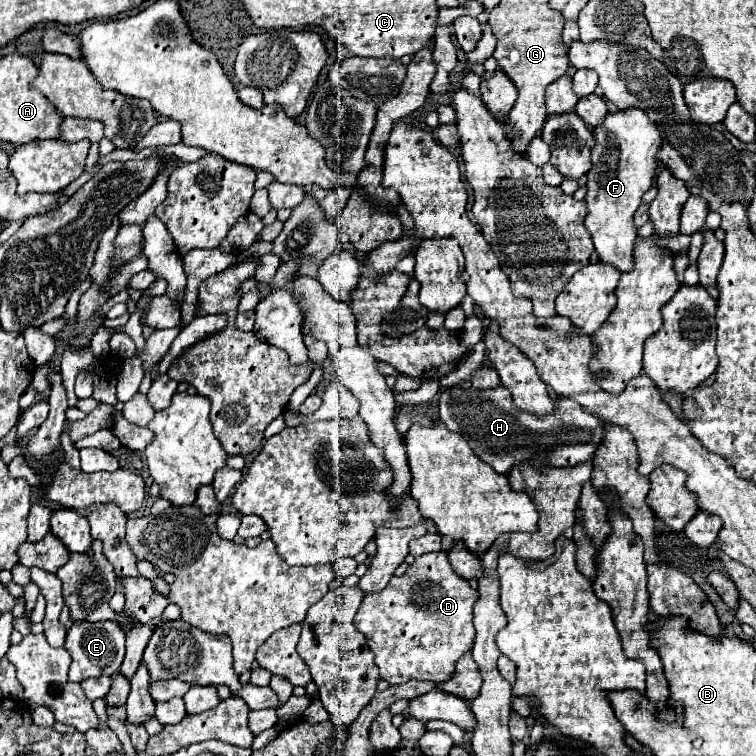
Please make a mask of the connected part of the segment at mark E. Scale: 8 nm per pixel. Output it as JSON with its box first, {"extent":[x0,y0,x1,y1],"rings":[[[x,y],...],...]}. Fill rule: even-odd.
{"extent":[65,621,125,683],"rings":[[[75,621],[67,631],[65,649],[69,651],[73,663],[69,667],[69,679],[79,683],[89,677],[113,675],[119,671],[125,657],[125,631],[117,621]]]}

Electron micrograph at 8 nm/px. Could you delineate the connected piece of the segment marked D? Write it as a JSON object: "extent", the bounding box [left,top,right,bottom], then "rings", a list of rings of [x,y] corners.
{"extent":[355,551,479,685],"rings":[[[433,551],[417,557],[405,575],[393,579],[399,579],[399,587],[387,585],[379,593],[367,593],[355,615],[355,627],[367,637],[367,645],[373,651],[381,671],[381,679],[389,681],[391,685],[401,685],[411,679],[433,683],[447,681],[451,671],[455,671],[455,661],[473,645],[473,605],[479,597],[477,591],[469,585],[469,581],[455,575],[445,551]]]}

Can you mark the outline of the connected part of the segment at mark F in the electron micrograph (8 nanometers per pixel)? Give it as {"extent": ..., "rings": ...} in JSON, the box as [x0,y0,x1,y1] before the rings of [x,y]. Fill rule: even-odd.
{"extent":[585,107,661,271],"rings":[[[629,107],[629,109],[619,109],[619,111],[609,111],[603,119],[601,125],[593,127],[593,141],[595,145],[591,147],[591,169],[587,173],[587,217],[585,217],[585,227],[593,237],[595,251],[603,263],[615,265],[619,271],[629,271],[633,267],[633,245],[637,237],[637,229],[633,225],[633,213],[641,205],[643,193],[651,187],[653,177],[657,173],[657,153],[661,149],[661,131],[659,125],[649,121],[647,111]]]}

